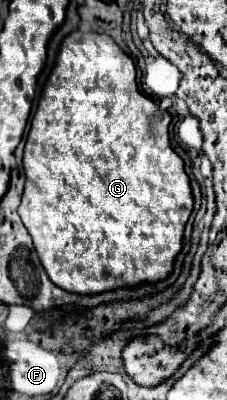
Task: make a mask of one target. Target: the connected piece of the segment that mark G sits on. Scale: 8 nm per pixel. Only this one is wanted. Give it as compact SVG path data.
M74 30L70 36L64 38L60 46L60 54L56 58L56 66L44 86L42 98L38 102L36 114L30 124L26 150L24 150L24 172L26 172L26 186L22 194L22 204L18 208L18 214L28 230L28 234L34 240L34 248L38 252L38 258L42 266L48 272L48 278L60 286L66 292L74 294L100 294L116 288L132 288L138 284L156 284L160 280L166 280L174 270L174 260L178 252L182 250L182 236L184 226L194 210L194 198L190 188L190 178L184 172L184 160L172 150L170 146L170 128L172 116L170 112L160 112L160 108L138 90L136 84L136 66L128 54L124 54L118 44L104 34L96 32L80 32Z

